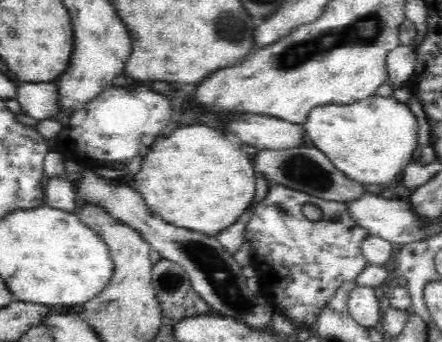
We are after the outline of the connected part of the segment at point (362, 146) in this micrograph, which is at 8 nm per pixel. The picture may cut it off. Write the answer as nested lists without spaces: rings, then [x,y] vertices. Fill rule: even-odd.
[[[370,95],[351,104],[316,106],[303,124],[312,143],[354,181],[373,188],[374,183],[395,183],[412,161],[419,141],[418,119],[396,96]]]

